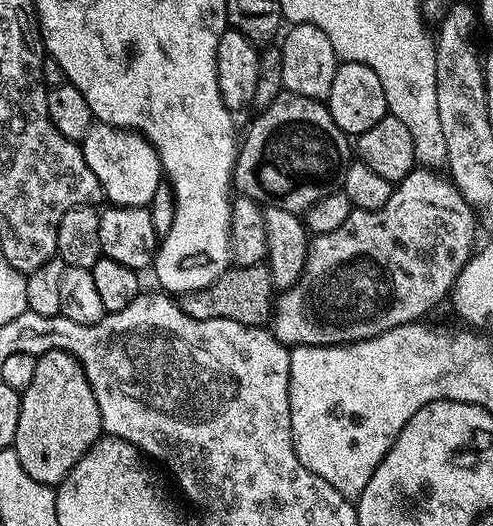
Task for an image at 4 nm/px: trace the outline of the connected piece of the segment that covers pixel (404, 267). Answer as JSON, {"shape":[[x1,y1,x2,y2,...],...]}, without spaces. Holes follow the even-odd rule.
{"shape":[[413,170,393,187,386,206,373,212,357,208,346,222,342,222,342,226,338,226,338,230,312,236,310,242,316,248,309,243,304,275,308,280,340,280,340,284,332,284,332,292,360,292,364,300,384,300,384,322,392,328,419,321,423,312,447,295,454,283,454,269,463,268,470,255,468,243,472,240,474,214,453,185,444,180,439,180,432,172],[443,196,448,196,449,202,456,204,456,212,436,204]]}

